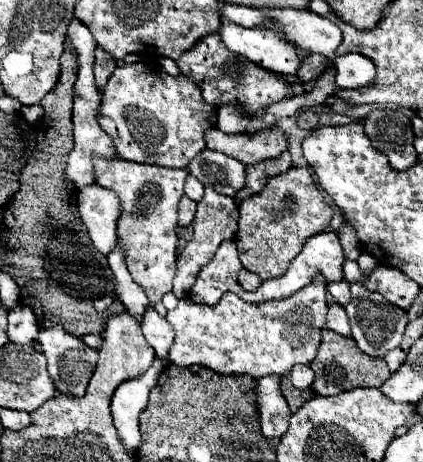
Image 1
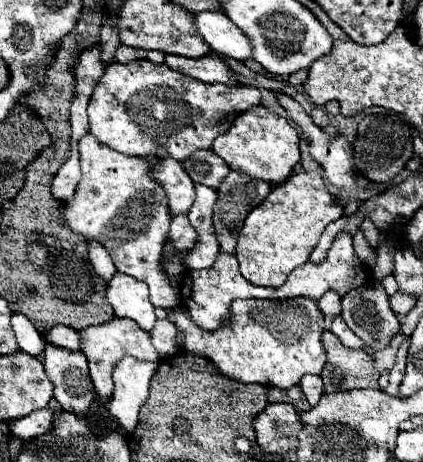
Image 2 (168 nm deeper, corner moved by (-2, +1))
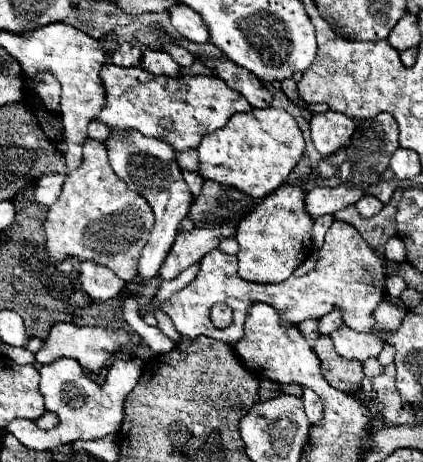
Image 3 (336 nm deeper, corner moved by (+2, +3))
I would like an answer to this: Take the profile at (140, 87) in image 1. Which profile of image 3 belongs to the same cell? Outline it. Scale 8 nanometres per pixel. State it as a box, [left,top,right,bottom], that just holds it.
[98,65,252,151]

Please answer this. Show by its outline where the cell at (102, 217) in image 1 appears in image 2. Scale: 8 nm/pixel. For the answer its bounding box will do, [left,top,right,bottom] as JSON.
[88,243,116,283]

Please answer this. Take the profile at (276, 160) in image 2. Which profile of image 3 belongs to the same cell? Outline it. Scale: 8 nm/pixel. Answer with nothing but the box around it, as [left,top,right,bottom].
[198,107,304,199]

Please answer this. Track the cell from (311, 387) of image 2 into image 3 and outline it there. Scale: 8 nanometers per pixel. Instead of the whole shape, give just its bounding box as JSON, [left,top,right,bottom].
[302,387,322,425]

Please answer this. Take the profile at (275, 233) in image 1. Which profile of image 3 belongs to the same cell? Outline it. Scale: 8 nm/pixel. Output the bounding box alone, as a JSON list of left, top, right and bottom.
[236,185,312,283]

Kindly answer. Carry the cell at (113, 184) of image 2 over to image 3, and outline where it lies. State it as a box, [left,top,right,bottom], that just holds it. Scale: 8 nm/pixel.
[44,139,154,281]

